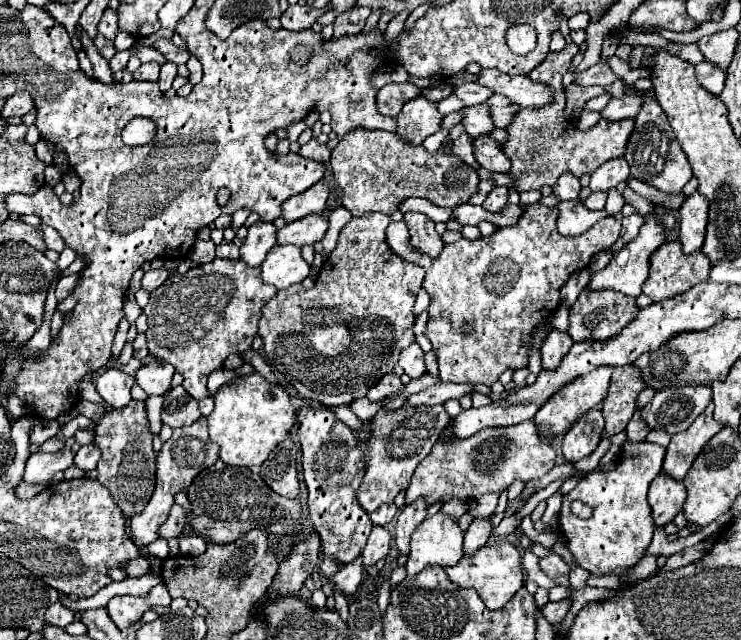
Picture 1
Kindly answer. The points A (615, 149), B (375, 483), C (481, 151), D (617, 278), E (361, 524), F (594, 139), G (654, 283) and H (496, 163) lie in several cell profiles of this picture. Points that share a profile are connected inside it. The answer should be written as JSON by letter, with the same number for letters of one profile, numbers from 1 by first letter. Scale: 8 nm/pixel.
{"A":1,"B":2,"C":3,"D":4,"E":5,"F":1,"G":6,"H":3}

